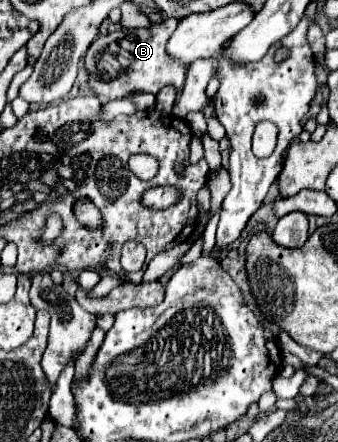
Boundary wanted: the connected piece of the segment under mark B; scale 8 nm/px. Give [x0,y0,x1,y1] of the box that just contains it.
[84,19,186,99]

